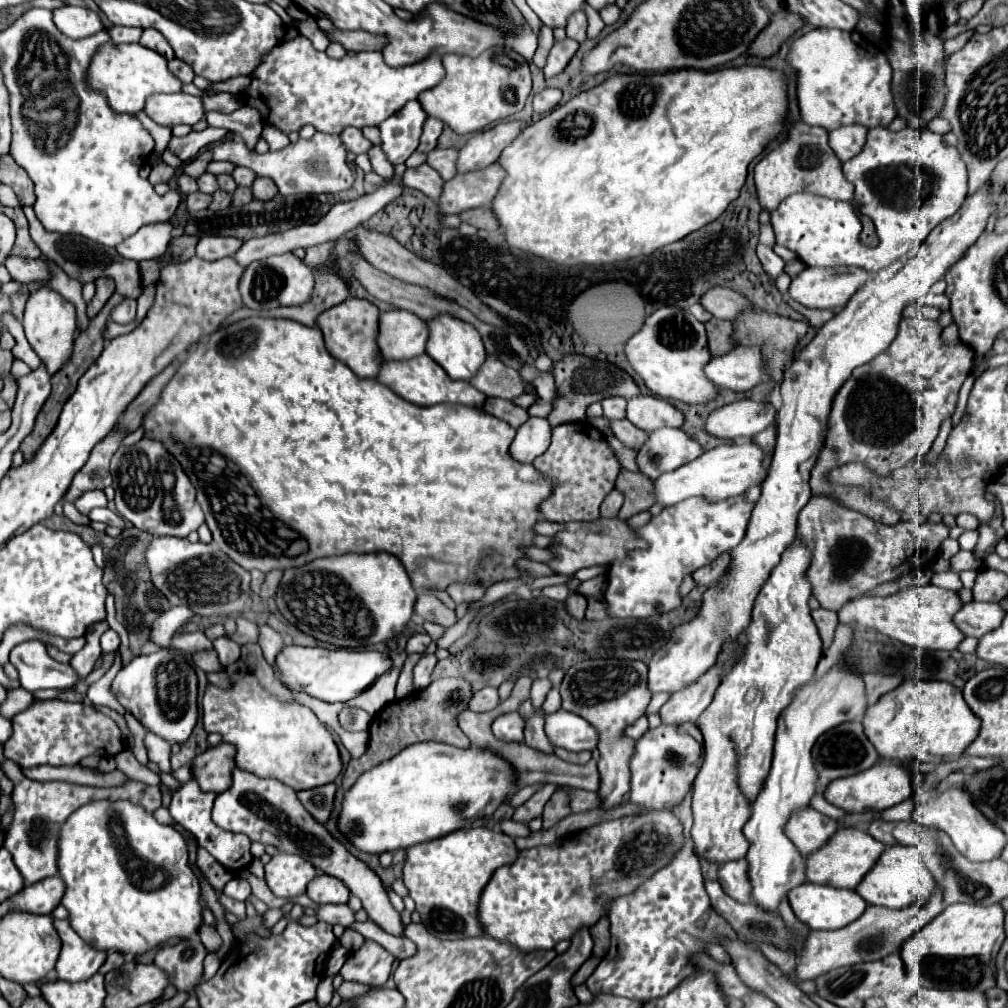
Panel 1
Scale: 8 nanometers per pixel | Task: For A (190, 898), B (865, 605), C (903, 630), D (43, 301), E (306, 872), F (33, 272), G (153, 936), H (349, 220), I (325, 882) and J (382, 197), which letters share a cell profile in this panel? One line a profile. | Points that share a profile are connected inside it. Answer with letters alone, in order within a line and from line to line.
A G
B C
D
E
F
H J
I

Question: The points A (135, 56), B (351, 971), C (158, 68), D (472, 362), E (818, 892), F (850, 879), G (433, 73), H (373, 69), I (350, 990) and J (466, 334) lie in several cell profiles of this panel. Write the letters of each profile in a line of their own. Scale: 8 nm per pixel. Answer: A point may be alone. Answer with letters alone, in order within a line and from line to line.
A C
B
D J
E
F
G H
I

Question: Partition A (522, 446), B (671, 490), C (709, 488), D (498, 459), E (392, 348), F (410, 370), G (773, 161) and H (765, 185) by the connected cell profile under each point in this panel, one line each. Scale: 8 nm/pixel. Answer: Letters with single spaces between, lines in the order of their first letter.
A
B C
D
E
F
G H

